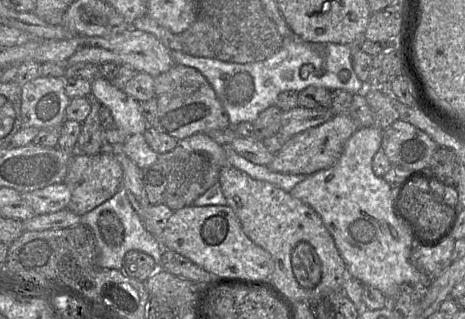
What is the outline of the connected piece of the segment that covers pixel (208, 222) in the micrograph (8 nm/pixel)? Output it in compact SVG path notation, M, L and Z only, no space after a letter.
M191 205L174 211L158 239L164 249L185 256L213 276L265 279L273 271L271 254L245 234L239 218L228 205Z

